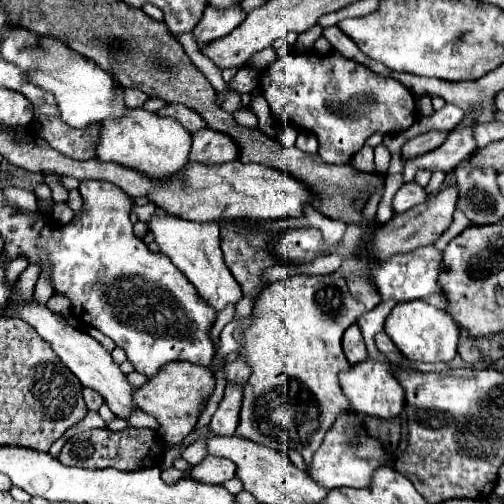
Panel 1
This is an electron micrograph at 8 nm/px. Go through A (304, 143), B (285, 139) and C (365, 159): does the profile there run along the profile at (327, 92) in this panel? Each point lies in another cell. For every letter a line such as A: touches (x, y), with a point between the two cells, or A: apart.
A: touches (315, 135)
B: touches (292, 125)
C: touches (356, 153)

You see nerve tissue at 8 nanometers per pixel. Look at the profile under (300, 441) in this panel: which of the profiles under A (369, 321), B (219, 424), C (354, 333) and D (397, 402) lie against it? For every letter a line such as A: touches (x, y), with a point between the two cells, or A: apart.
A: touches (369, 311)
B: touches (239, 410)
C: touches (341, 344)
D: touches (342, 386)

